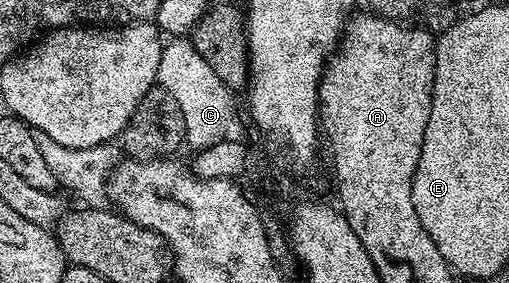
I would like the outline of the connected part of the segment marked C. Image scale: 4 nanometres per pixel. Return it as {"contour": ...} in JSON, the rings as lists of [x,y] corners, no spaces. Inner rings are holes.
{"contour":[[[175,37],[162,46],[156,84],[165,88],[178,102],[183,114],[186,144],[191,145],[192,150],[205,150],[223,141],[244,140],[247,125],[244,118],[239,117],[232,90],[222,82],[211,65],[199,56],[199,51],[190,40]]]}

